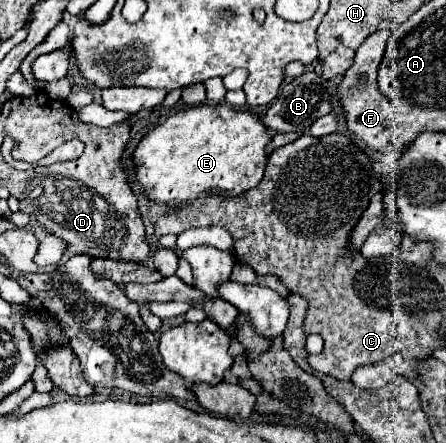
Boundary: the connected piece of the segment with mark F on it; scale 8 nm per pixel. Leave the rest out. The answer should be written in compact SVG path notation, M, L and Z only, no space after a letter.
M381 30L365 38L365 42L357 48L355 60L349 66L349 70L343 74L339 86L337 86L337 98L339 106L345 112L347 120L347 132L361 144L365 144L369 150L381 150L389 144L389 138L393 138L393 104L381 94L377 86L377 68L381 62L381 56L385 52L389 38L389 30Z

